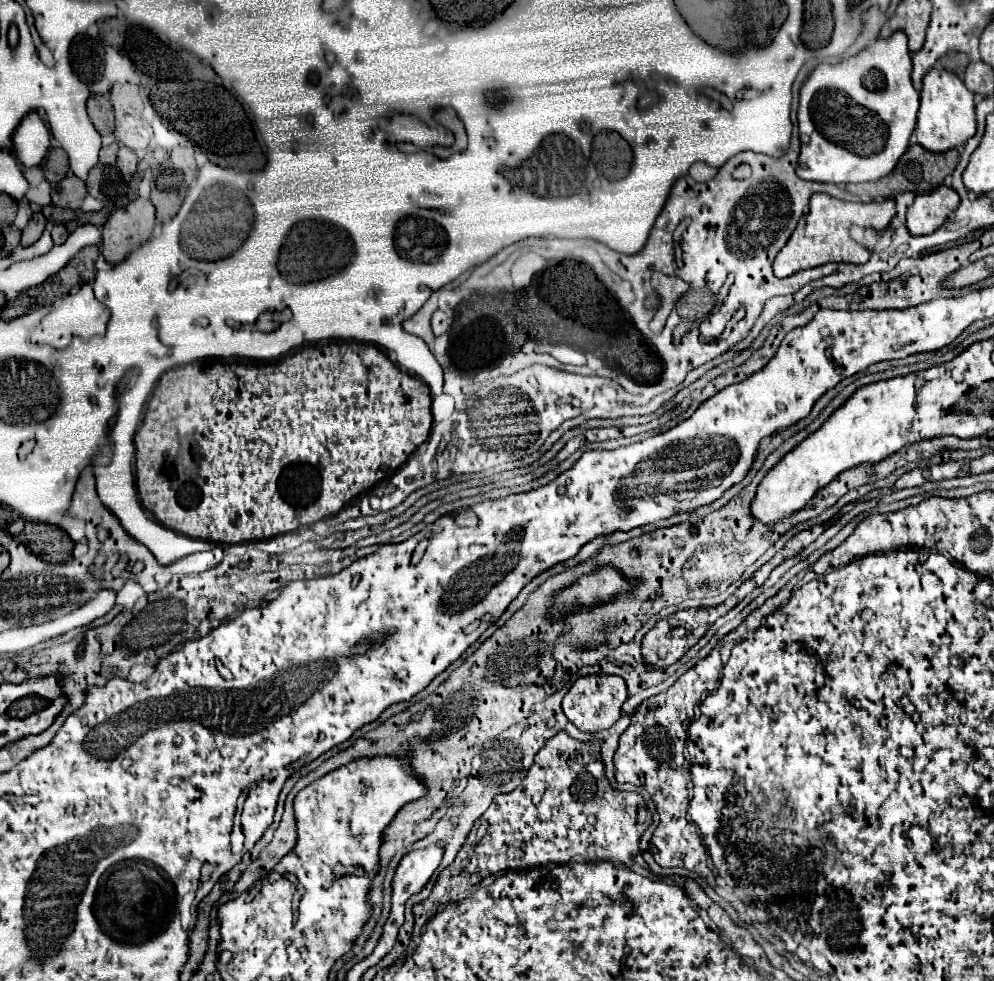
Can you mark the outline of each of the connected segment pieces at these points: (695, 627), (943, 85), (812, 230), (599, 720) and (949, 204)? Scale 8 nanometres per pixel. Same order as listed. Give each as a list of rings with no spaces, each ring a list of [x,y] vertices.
[[[736,597],[728,599],[726,603],[718,605],[718,607],[708,607],[708,617],[706,617],[706,623],[698,623],[696,621],[696,609],[684,609],[684,611],[676,611],[664,619],[660,619],[646,635],[644,635],[644,641],[642,641],[642,653],[644,653],[644,659],[648,663],[652,663],[654,667],[668,667],[672,663],[676,663],[694,643],[698,643],[698,639],[706,633],[706,629],[718,619],[722,617],[728,609],[732,609],[736,605]]]
[[[932,69],[924,77],[922,91],[920,91],[920,109],[916,119],[916,137],[918,143],[928,151],[948,151],[954,147],[964,145],[976,131],[976,117],[974,117],[974,95],[964,87],[964,81],[944,69]]]
[[[816,193],[810,199],[808,215],[802,215],[794,233],[790,235],[788,243],[780,249],[774,259],[774,275],[788,277],[800,269],[818,267],[830,261],[844,261],[844,263],[866,263],[870,253],[850,237],[850,225],[858,227],[874,227],[886,229],[892,217],[896,215],[896,207],[892,199],[870,201],[870,203],[854,203],[854,201],[840,201],[826,193]]]
[[[588,675],[578,677],[570,691],[564,695],[562,707],[566,717],[584,733],[596,733],[602,729],[612,727],[622,715],[622,703],[626,701],[626,683],[622,677],[616,675]]]
[[[940,185],[930,193],[916,195],[914,203],[908,207],[906,223],[912,235],[928,235],[936,231],[948,215],[958,207],[960,197],[952,187]]]

